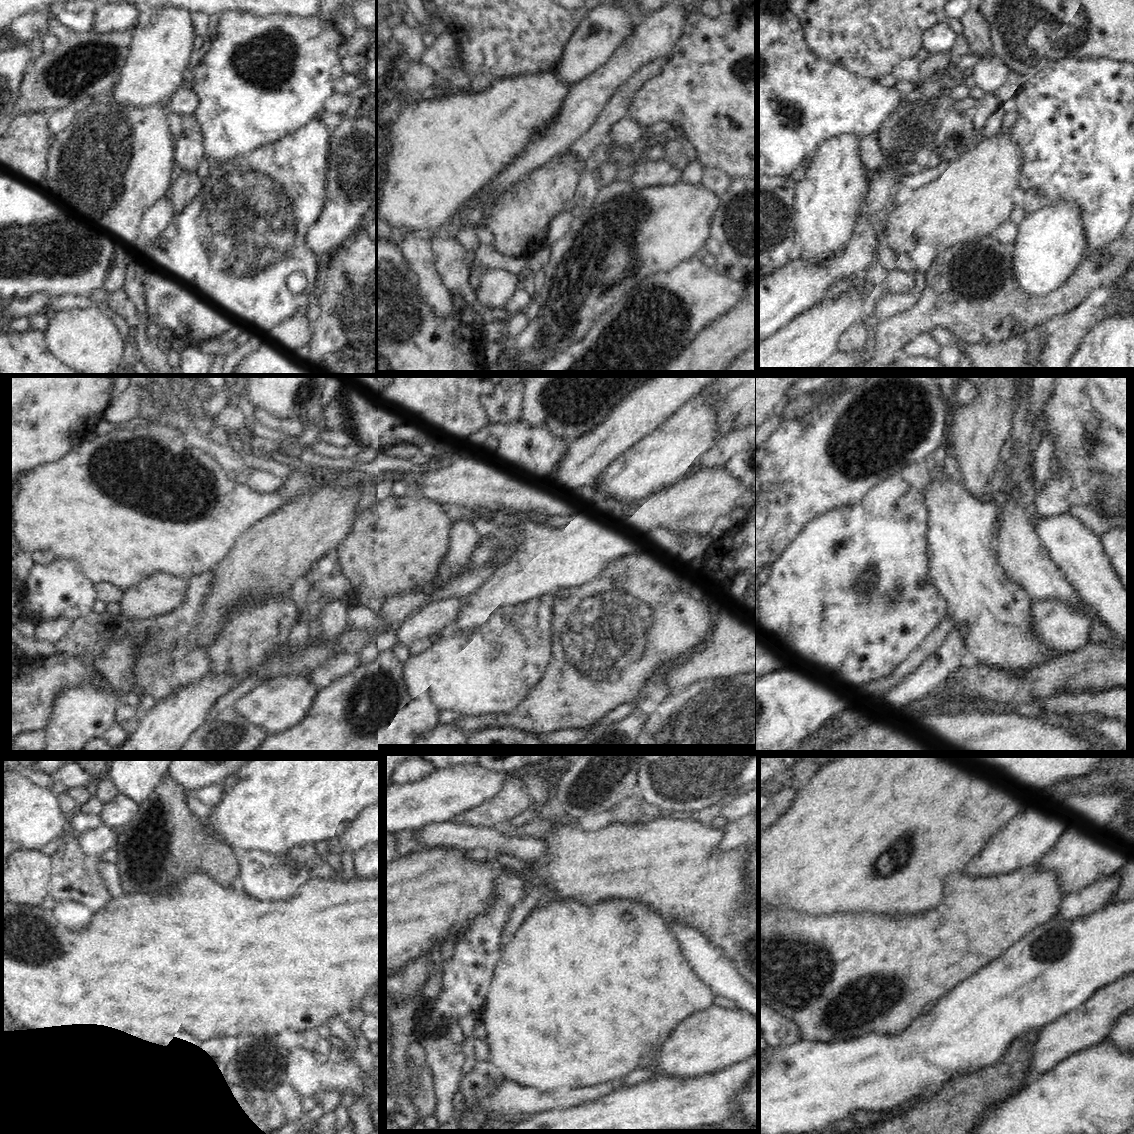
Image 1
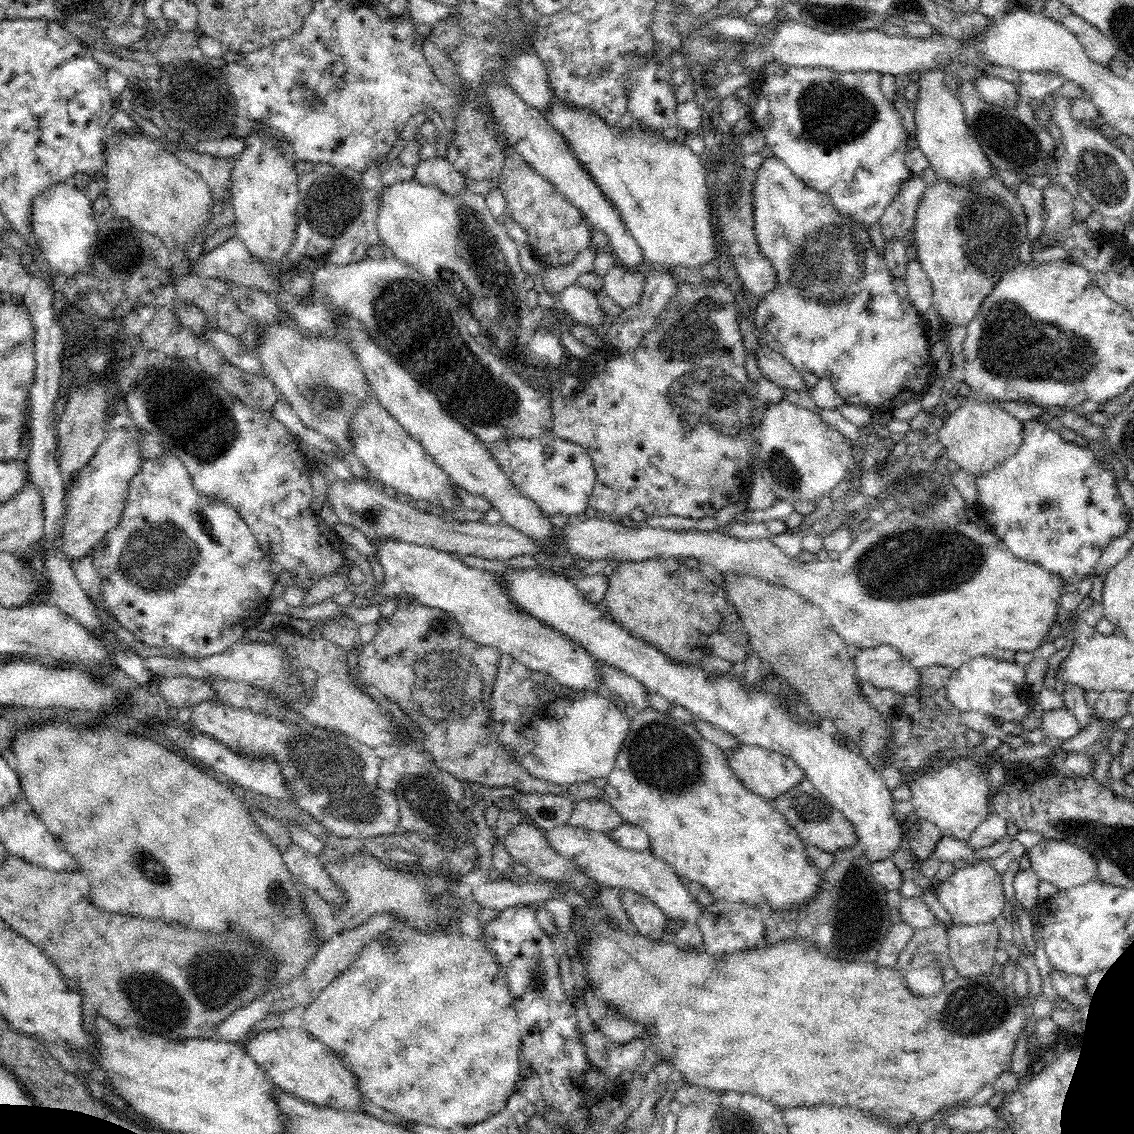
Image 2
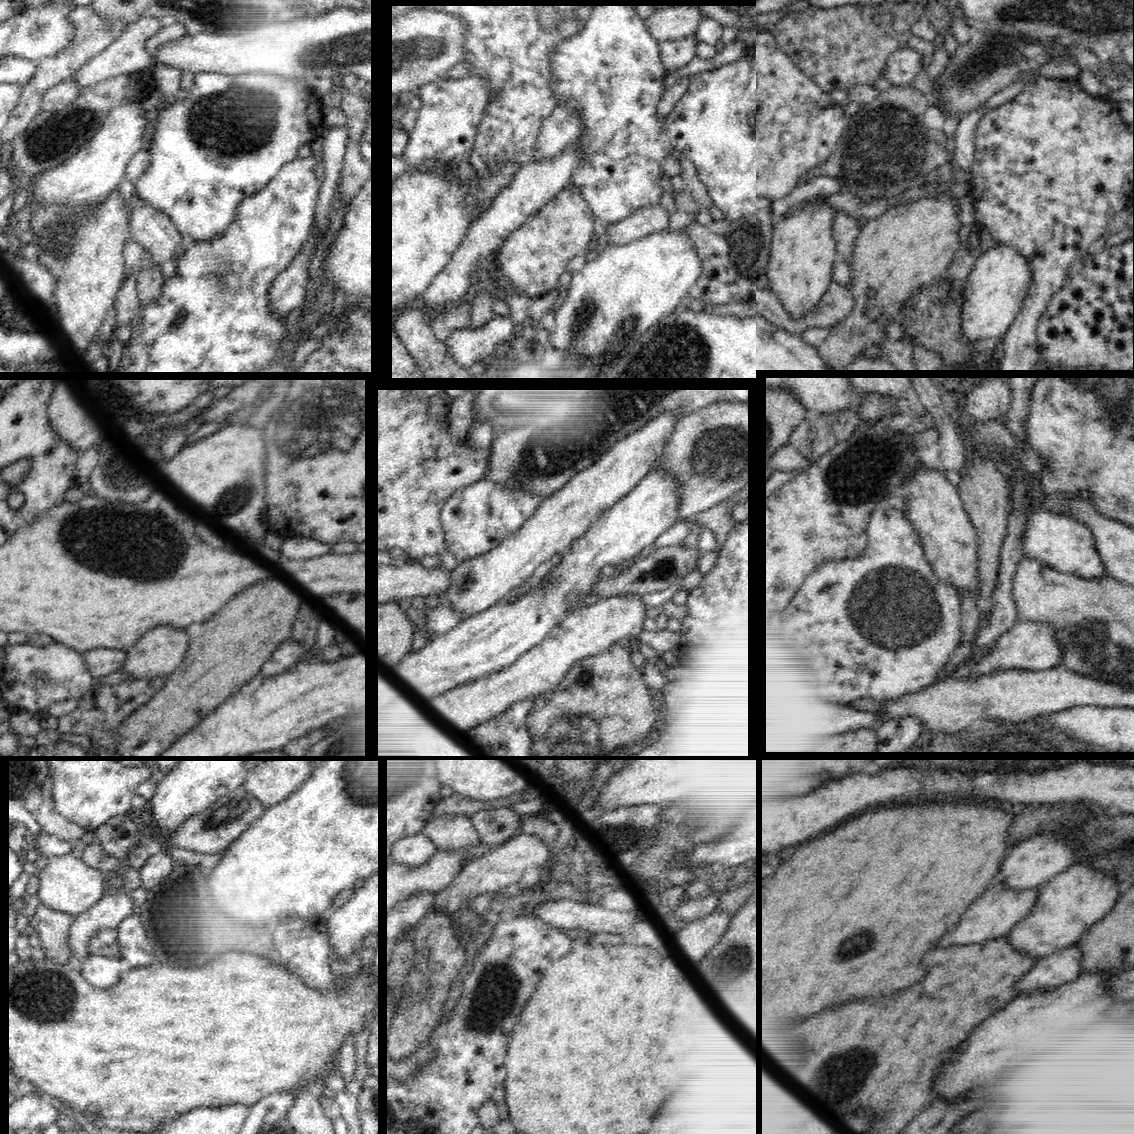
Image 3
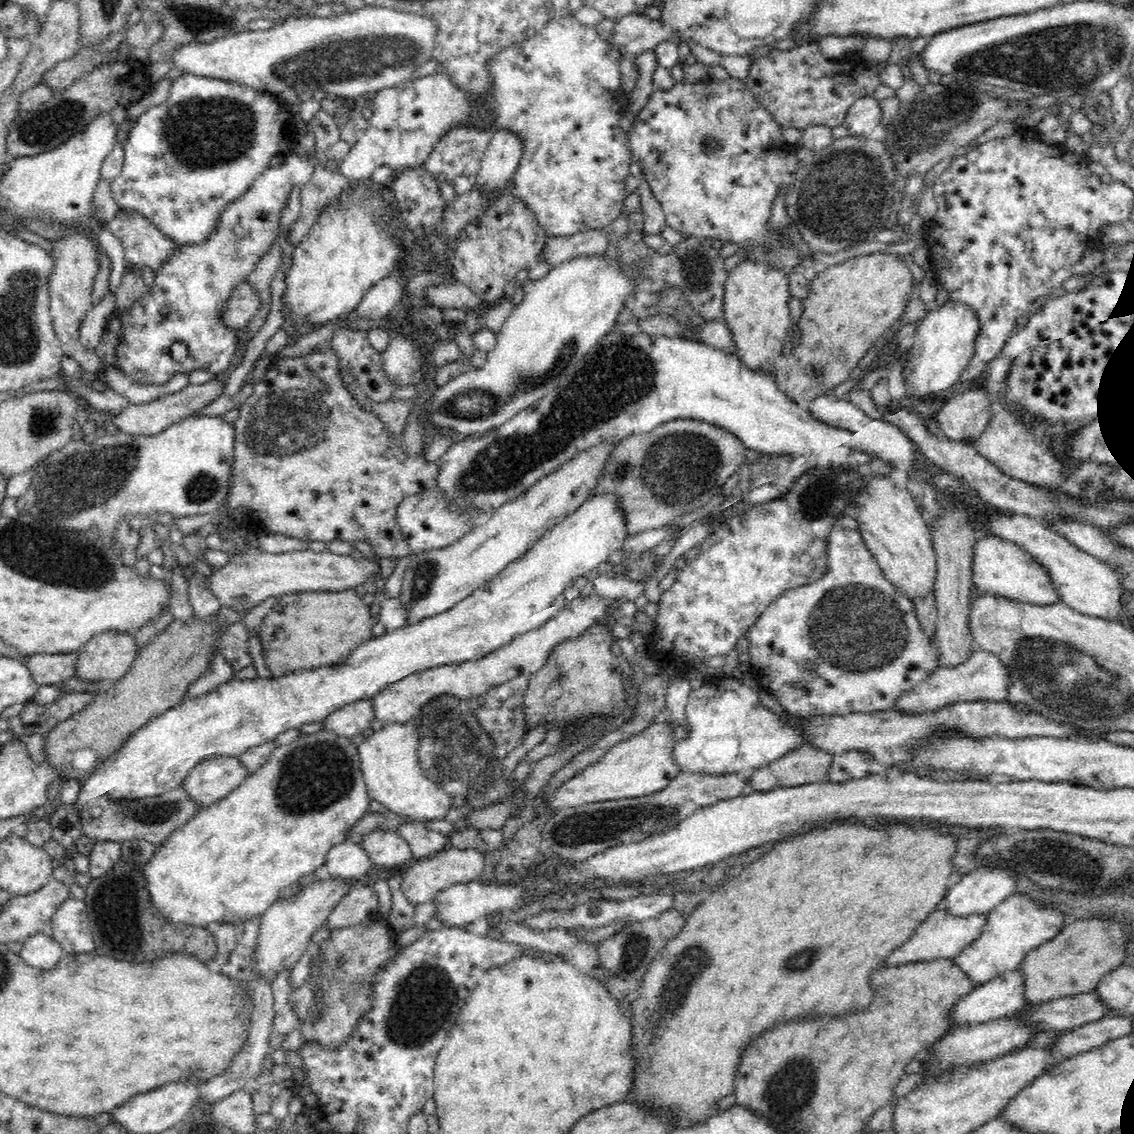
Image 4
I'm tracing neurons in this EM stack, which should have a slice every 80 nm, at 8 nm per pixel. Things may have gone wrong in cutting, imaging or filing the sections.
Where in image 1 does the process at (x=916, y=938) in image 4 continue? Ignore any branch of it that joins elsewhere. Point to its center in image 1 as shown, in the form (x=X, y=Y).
(x=1023, y=841)

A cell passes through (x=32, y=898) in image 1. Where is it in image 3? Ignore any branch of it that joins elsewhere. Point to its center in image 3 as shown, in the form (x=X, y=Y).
(x=52, y=927)

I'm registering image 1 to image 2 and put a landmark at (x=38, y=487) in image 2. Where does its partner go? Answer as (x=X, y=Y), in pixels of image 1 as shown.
(x=1010, y=529)

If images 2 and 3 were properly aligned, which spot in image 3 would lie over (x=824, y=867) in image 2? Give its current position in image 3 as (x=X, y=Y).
(x=217, y=866)

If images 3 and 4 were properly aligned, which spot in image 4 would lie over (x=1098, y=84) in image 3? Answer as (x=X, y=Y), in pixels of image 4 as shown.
(x=1065, y=136)

